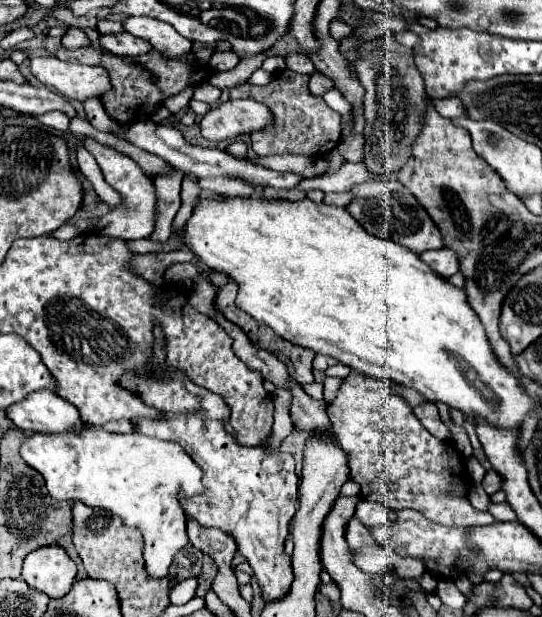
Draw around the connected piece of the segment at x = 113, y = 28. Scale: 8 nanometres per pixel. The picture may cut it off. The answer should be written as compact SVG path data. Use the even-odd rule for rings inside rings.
M100 20L98 22L98 30L102 34L122 34L124 26L120 22L112 22L112 20Z

